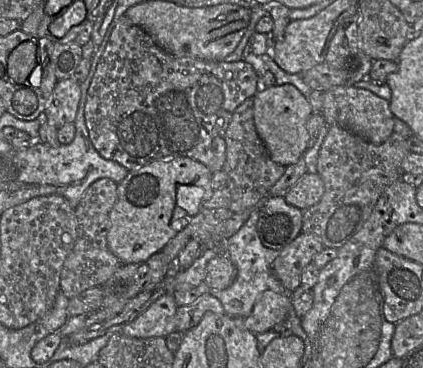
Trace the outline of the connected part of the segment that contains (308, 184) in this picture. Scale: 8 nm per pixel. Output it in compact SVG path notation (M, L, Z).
M318 173L304 174L285 194L286 202L301 210L317 204L324 194L324 182Z

